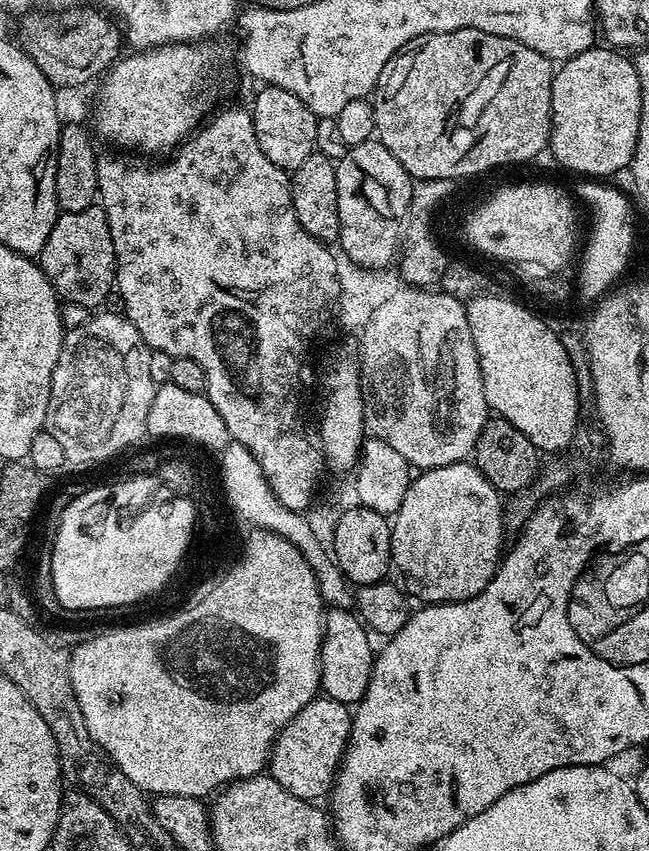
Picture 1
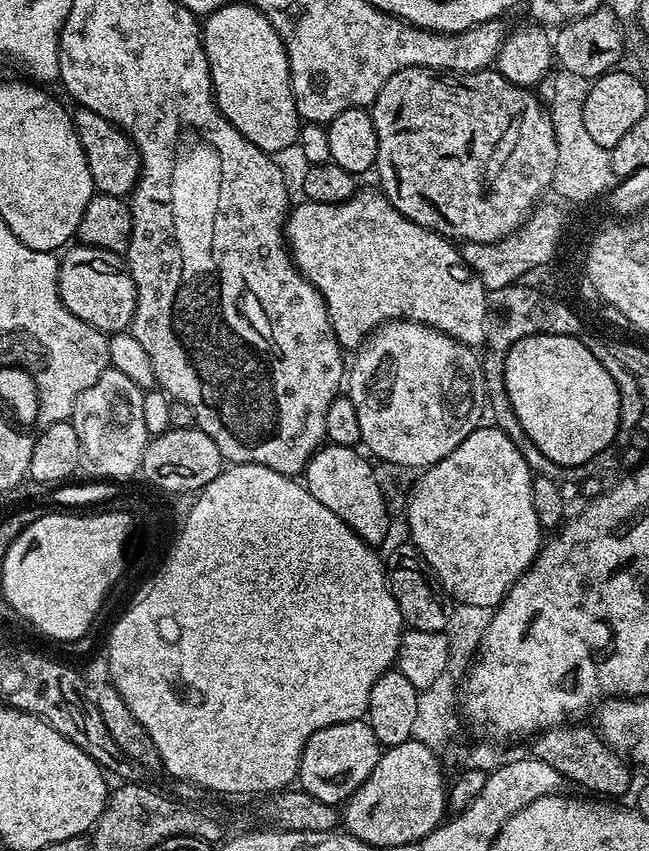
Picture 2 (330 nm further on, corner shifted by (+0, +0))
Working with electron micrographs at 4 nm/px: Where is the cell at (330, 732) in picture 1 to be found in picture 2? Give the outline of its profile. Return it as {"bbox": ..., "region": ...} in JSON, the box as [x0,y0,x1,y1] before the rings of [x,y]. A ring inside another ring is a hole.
{"bbox":[299,720,382,806],"region":[[[364,720],[326,726],[315,732],[306,742],[304,753],[300,759],[299,787],[322,802],[337,806],[343,805],[348,797],[358,790],[358,786],[362,786],[366,782],[366,778],[372,775],[374,766],[380,760],[381,751],[382,746],[374,738],[374,730]]]}

